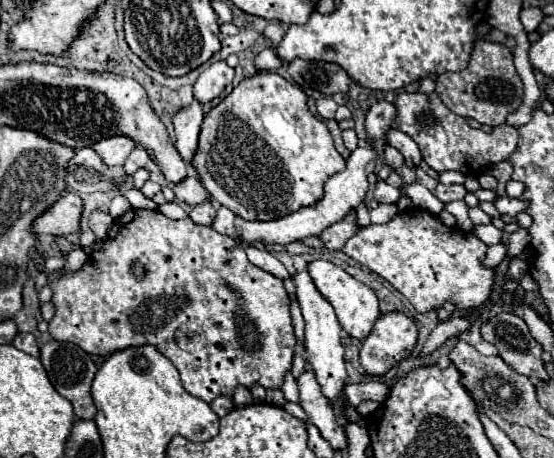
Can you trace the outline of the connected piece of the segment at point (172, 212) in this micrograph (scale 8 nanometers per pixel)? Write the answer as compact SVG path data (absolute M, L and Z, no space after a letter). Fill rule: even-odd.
M165 203L159 207L161 213L165 213L169 219L185 219L187 213L177 205L177 203Z

